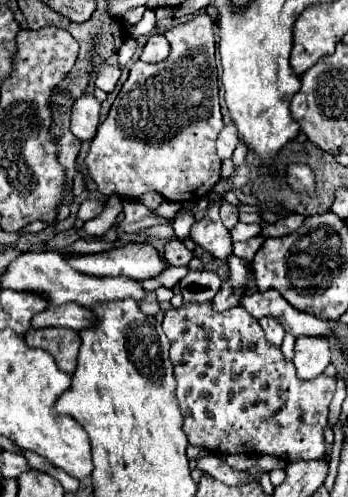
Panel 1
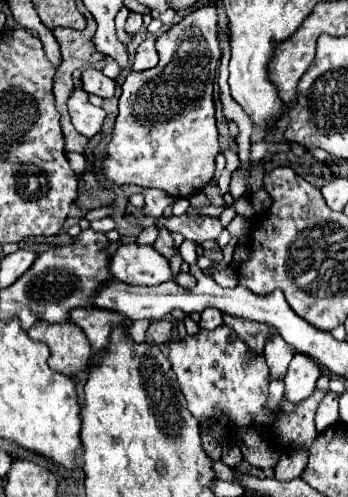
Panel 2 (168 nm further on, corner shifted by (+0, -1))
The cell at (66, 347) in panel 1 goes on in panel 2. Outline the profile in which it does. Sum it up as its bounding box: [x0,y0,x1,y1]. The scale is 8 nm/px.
[27,323,91,377]

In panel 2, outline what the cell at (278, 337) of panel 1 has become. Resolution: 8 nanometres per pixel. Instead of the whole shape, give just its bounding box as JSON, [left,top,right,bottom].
[265,335,295,377]

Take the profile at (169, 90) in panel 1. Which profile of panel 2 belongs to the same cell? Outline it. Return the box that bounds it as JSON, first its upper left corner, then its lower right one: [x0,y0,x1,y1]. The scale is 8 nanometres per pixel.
[101,5,221,199]

